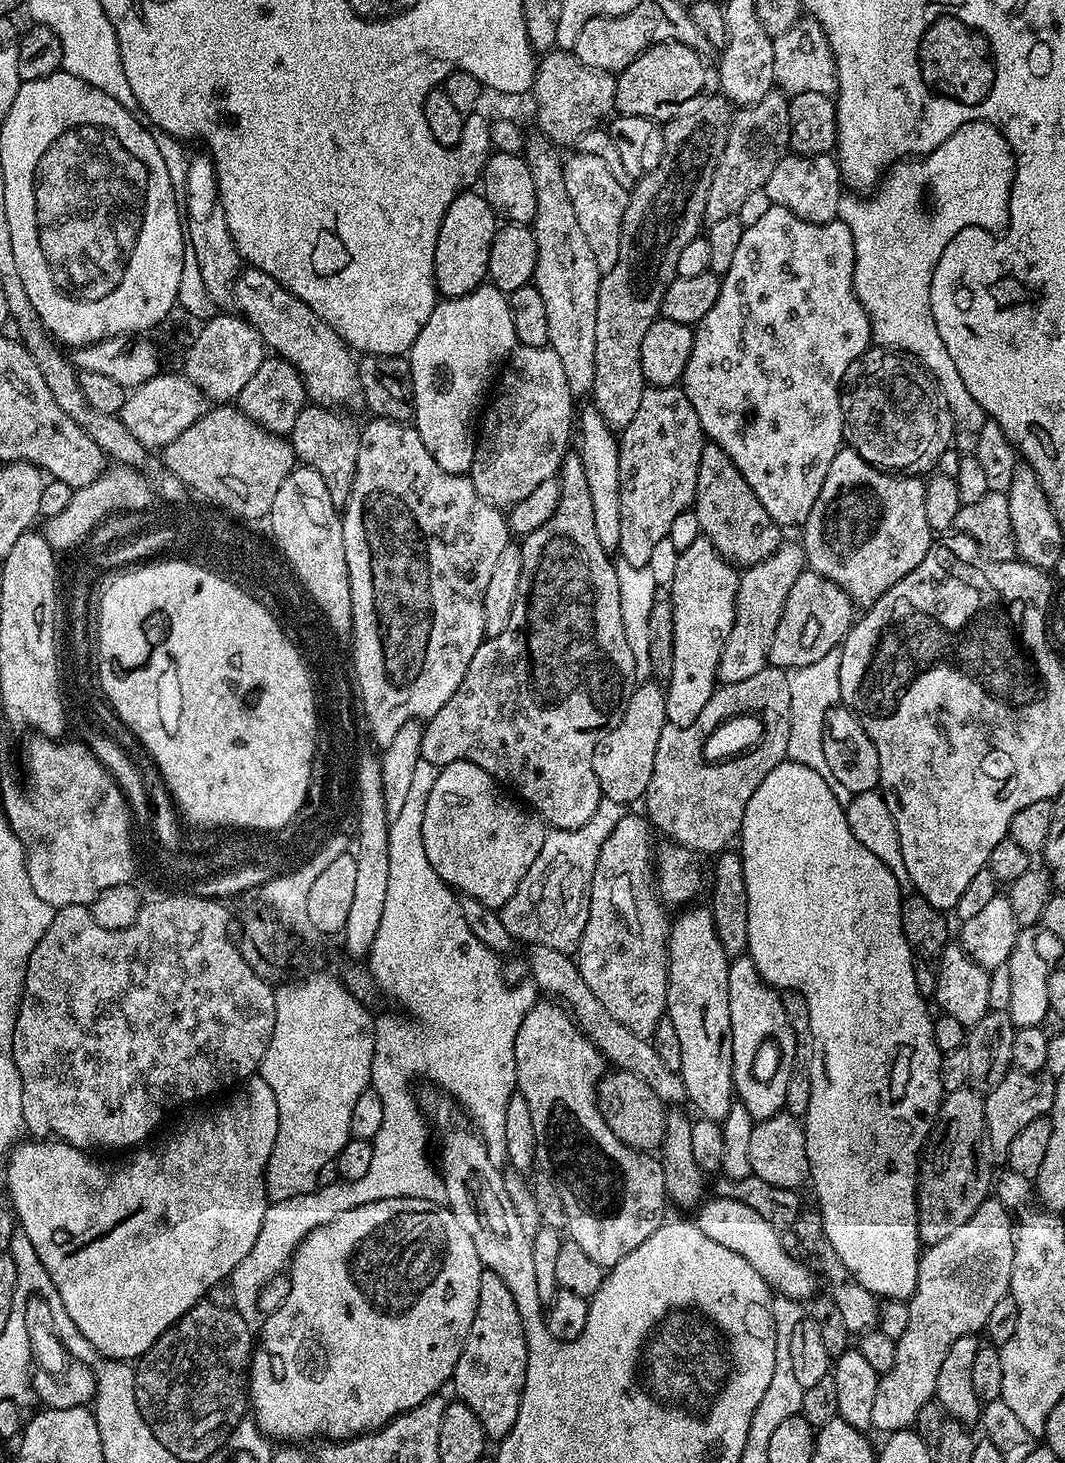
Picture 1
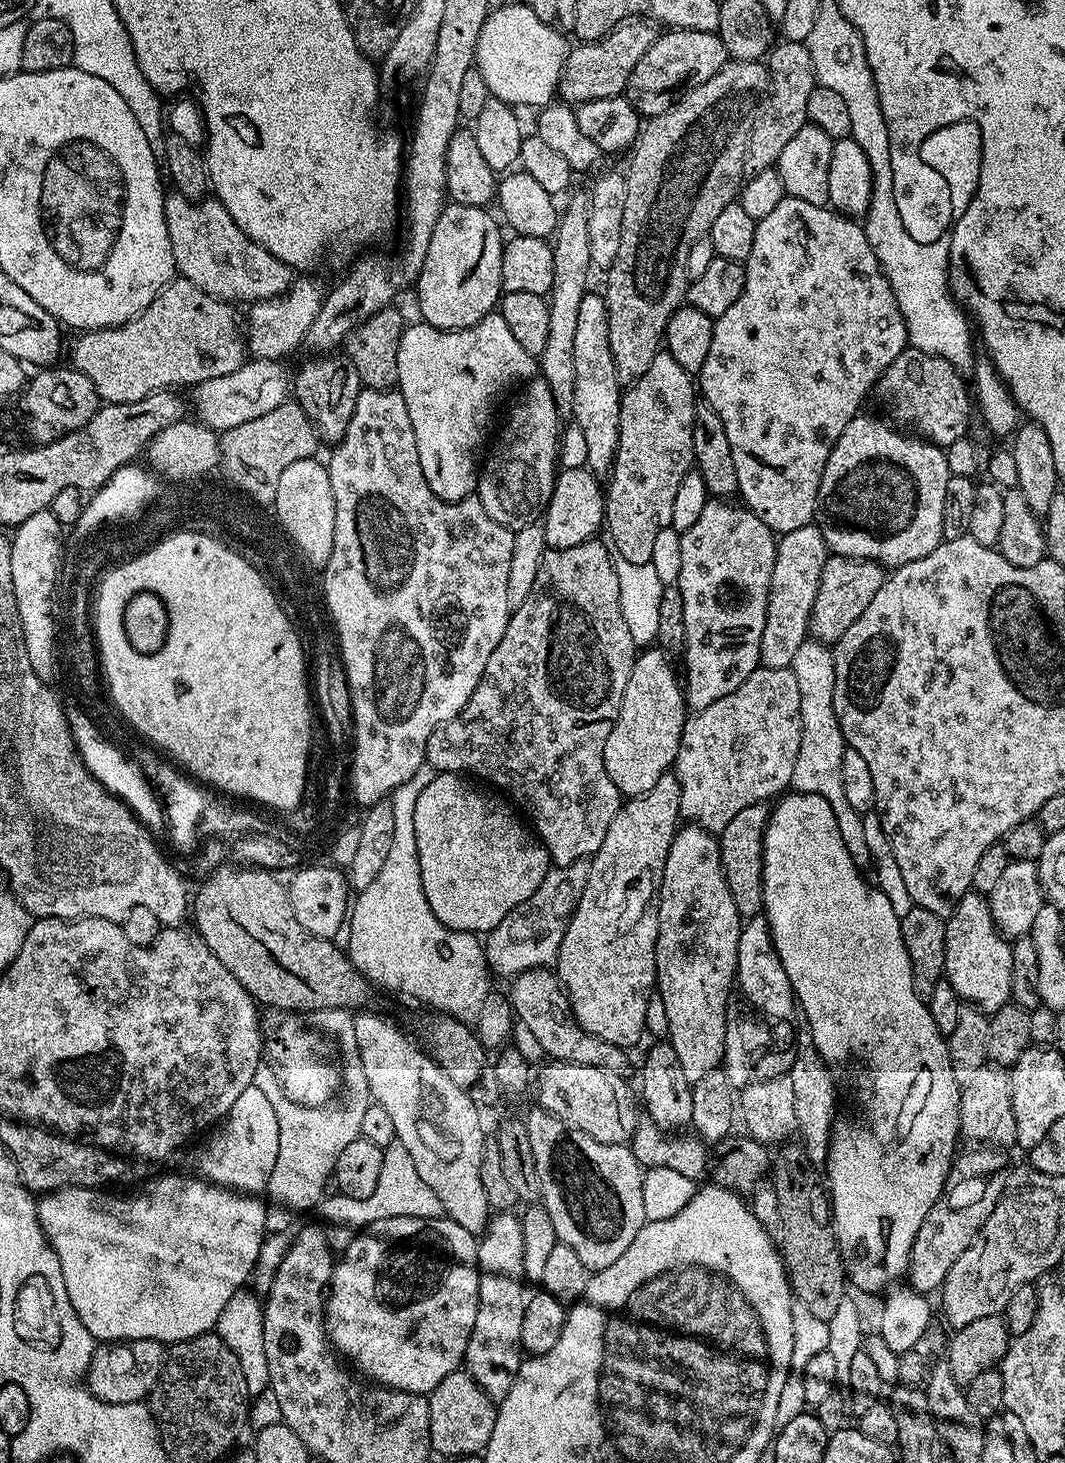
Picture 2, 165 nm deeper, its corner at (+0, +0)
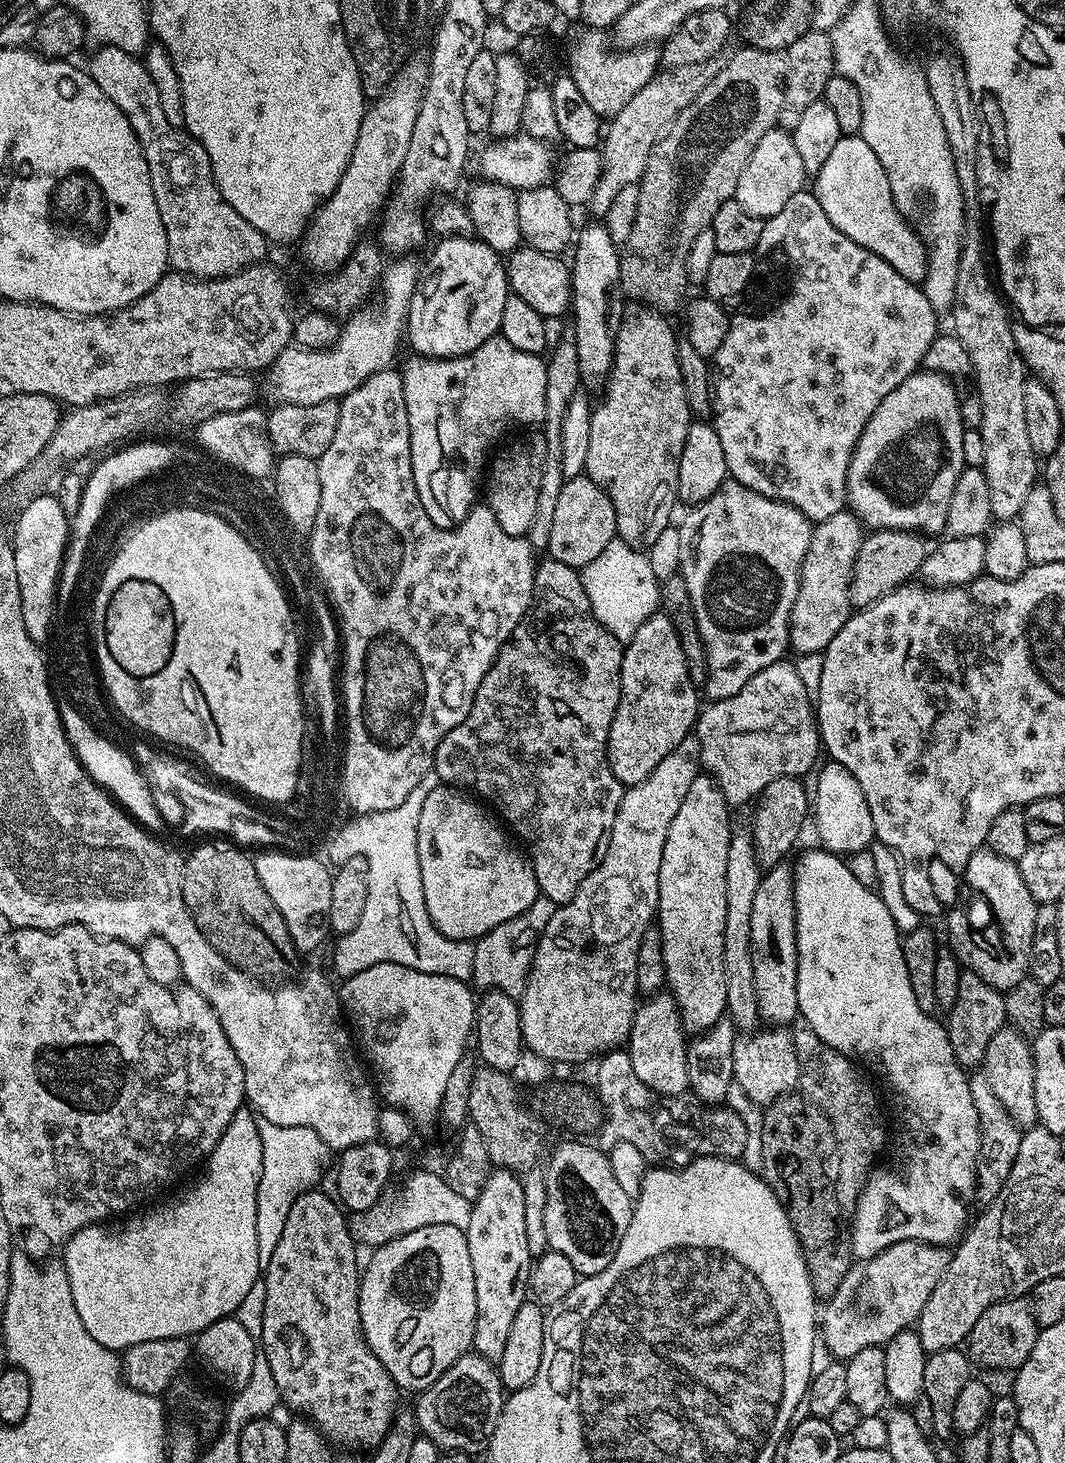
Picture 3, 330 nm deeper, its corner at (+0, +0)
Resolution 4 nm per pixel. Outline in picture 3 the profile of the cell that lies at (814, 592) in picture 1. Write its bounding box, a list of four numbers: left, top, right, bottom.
[850,528,930,610]

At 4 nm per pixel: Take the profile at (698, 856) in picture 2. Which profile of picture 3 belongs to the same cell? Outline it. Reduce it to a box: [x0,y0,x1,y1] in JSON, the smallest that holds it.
[658,774,734,1034]

